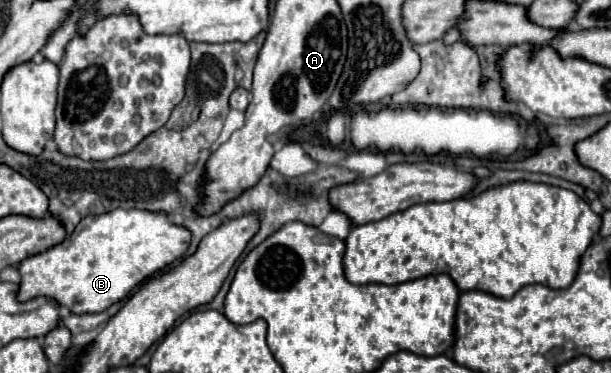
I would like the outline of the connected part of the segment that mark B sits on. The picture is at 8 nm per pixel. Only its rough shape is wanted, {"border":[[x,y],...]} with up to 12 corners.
{"border":[[166,212],[86,216],[26,258],[18,300],[102,312],[180,260]]}

